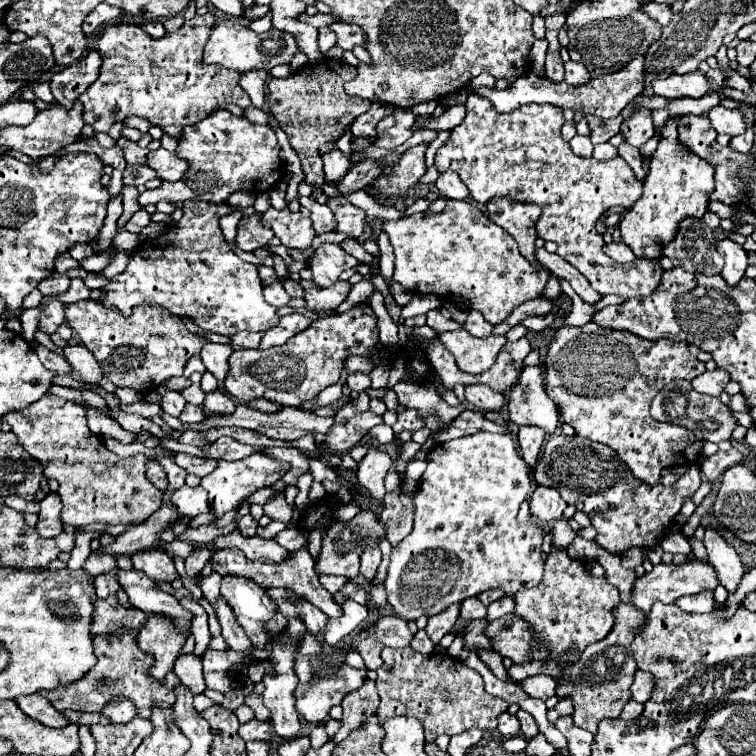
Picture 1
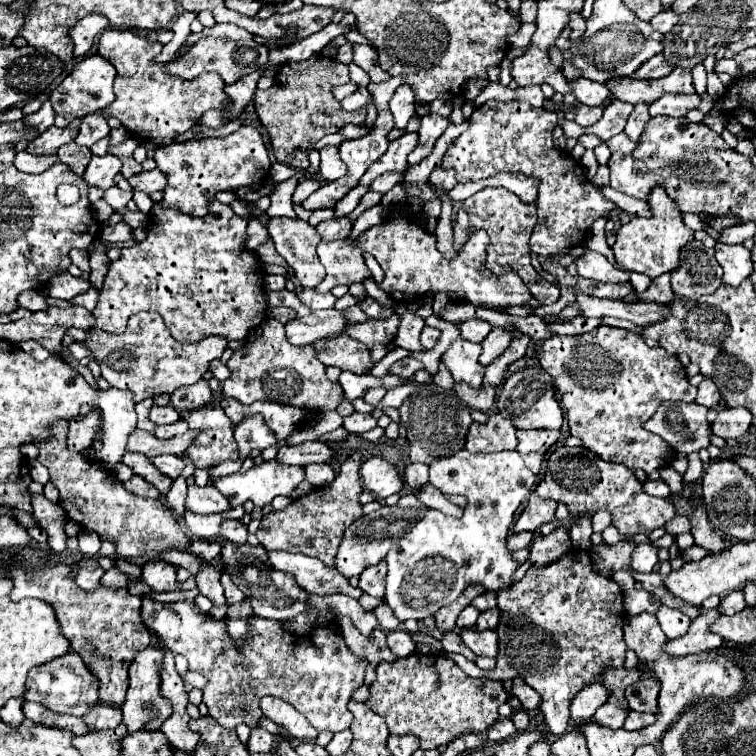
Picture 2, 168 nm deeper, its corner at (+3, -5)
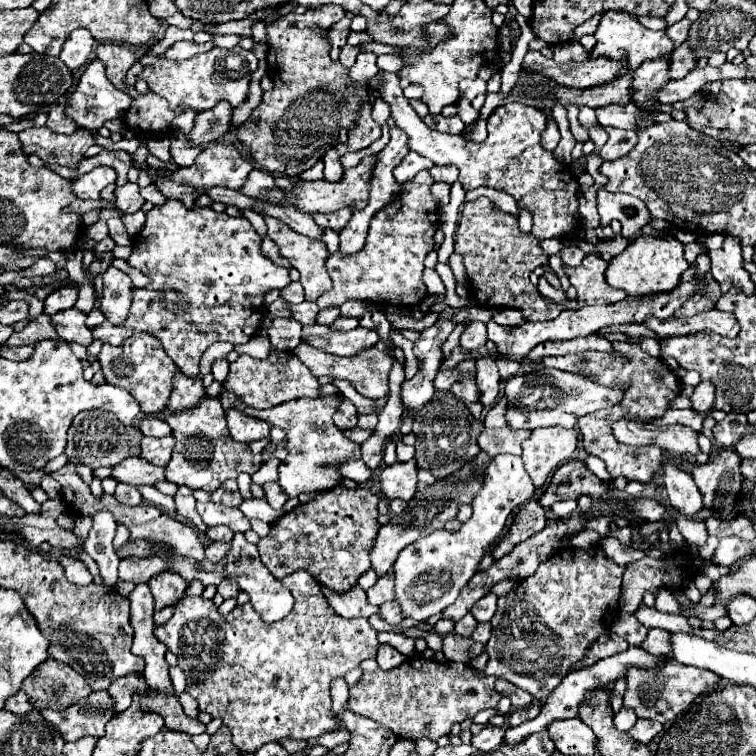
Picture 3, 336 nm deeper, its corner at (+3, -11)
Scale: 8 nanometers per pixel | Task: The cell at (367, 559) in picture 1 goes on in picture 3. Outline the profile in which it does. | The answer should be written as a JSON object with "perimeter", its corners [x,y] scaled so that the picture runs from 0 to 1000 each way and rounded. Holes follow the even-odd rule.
{"perimeter":[[[519,758],[500,763],[500,769],[484,782],[487,795],[492,800],[505,800],[511,795],[521,795],[521,771],[519,771]]]}

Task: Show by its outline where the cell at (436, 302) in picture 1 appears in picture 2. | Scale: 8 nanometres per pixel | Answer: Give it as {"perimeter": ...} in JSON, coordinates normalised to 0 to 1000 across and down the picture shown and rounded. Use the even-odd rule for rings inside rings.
{"perimeter":[[[500,512],[500,515],[487,515],[487,517],[481,520],[481,525],[479,525],[479,528],[481,528],[484,533],[489,533],[492,538],[497,538],[497,536],[505,530],[505,525],[511,522],[511,519],[512,517],[508,512]]]}

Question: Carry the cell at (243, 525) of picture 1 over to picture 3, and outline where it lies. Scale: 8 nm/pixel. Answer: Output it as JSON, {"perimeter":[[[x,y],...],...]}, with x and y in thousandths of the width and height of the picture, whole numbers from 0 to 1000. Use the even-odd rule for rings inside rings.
{"perimeter":[[[288,694],[288,697],[280,697],[280,700],[272,700],[272,710],[275,710],[278,716],[304,718],[307,710],[310,710],[310,705],[307,705],[307,700],[302,700],[302,697],[296,697],[296,694]]]}

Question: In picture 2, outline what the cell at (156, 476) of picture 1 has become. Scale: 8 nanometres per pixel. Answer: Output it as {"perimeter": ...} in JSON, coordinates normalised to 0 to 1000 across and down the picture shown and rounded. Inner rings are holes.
{"perimeter":[[[177,628],[177,631],[169,634],[169,636],[164,636],[164,642],[167,642],[167,647],[169,647],[172,652],[188,655],[188,657],[201,657],[201,660],[212,657],[212,652],[206,649],[206,644],[201,644],[193,634],[188,634],[188,631],[183,631],[183,628]]]}

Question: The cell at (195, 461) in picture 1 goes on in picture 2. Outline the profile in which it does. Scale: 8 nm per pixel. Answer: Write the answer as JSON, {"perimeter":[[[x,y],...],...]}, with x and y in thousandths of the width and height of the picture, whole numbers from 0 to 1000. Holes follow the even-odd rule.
{"perimeter":[[[209,602],[209,604],[201,604],[198,610],[201,610],[201,615],[204,615],[214,628],[225,631],[228,636],[230,636],[233,631],[238,631],[241,623],[243,623],[243,618],[246,618],[246,612],[243,612],[238,604],[230,604],[230,602]]]}

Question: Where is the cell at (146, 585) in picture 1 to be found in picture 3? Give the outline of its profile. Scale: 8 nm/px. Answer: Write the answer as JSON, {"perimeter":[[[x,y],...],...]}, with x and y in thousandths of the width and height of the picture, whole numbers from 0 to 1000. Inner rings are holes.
{"perimeter":[[[392,755],[373,766],[386,779],[389,806],[386,813],[354,827],[333,808],[333,800],[315,800],[304,813],[294,816],[280,792],[243,790],[233,798],[230,813],[222,824],[209,827],[204,840],[220,851],[222,861],[235,866],[235,882],[246,893],[246,914],[262,925],[265,940],[278,948],[294,951],[307,970],[307,983],[320,993],[336,996],[354,980],[370,980],[373,975],[410,978],[423,975],[434,967],[447,967],[450,954],[439,940],[437,906],[442,898],[455,896],[463,885],[471,885],[481,872],[497,866],[503,851],[500,837],[492,832],[487,819],[455,819],[434,803],[423,776],[407,755]]]}

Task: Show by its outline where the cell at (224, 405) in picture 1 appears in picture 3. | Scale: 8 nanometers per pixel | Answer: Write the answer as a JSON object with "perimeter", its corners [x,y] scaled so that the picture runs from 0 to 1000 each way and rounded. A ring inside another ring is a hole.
{"perimeter":[[[235,496],[230,501],[230,520],[222,530],[222,541],[225,546],[235,546],[235,544],[246,544],[251,538],[257,538],[257,533],[265,533],[272,522],[272,515],[267,509],[267,504],[251,504],[243,496]]]}

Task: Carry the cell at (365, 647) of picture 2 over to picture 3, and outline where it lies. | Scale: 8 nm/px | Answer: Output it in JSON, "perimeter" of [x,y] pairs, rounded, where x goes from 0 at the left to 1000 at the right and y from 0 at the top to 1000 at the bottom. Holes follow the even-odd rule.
{"perimeter":[[[505,853],[503,858],[500,858],[500,866],[497,866],[497,874],[500,874],[500,880],[503,880],[503,885],[508,885],[508,888],[516,888],[516,885],[521,885],[521,882],[526,882],[529,877],[534,877],[534,866],[532,864],[526,864],[521,856],[516,856],[516,853]]]}

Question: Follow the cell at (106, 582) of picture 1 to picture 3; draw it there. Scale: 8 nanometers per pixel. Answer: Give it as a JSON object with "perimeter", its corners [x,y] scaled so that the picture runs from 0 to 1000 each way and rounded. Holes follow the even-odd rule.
{"perimeter":[[[79,737],[79,745],[85,747],[87,755],[87,766],[98,774],[116,774],[124,769],[122,758],[116,755],[116,750],[111,747],[111,742],[98,739],[98,737]]]}

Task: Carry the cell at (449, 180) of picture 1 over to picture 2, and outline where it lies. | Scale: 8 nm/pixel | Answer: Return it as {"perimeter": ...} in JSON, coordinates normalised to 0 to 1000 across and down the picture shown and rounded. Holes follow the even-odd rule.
{"perimeter":[[[579,221],[574,229],[569,229],[569,245],[585,245],[587,253],[593,255],[603,245],[603,229],[598,224],[585,224]]]}

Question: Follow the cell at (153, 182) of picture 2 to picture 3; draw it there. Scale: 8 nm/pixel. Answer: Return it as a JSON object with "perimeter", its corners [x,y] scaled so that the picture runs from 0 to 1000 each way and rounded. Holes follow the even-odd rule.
{"perimeter":[[[167,242],[161,247],[153,247],[151,258],[153,258],[153,274],[161,276],[164,282],[177,282],[193,269],[193,263],[185,258],[183,242]]]}

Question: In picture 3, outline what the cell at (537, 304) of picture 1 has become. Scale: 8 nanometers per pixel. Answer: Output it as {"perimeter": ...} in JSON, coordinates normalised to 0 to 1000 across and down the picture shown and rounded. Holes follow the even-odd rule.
{"perimeter":[[[643,470],[643,472],[632,472],[630,475],[630,507],[635,512],[635,533],[638,536],[651,536],[659,525],[659,507],[661,507],[661,496],[659,496],[659,485],[656,485],[656,472]]]}

